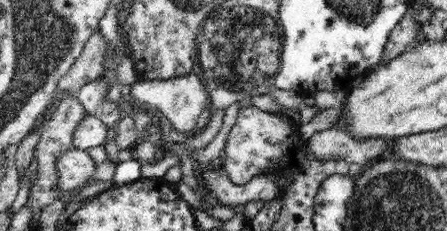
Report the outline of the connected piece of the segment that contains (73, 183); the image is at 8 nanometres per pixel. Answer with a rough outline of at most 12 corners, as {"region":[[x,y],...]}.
{"region":[[87,150],[57,161],[62,194],[98,182]]}

